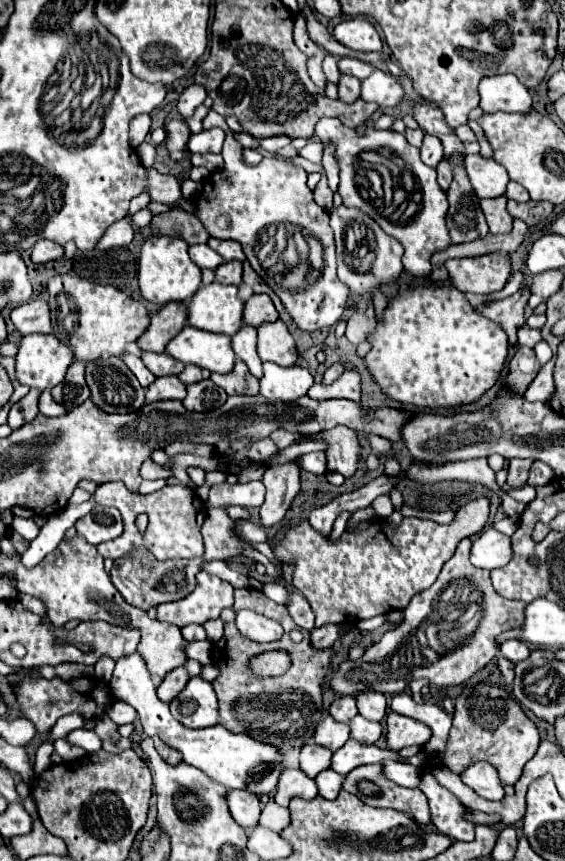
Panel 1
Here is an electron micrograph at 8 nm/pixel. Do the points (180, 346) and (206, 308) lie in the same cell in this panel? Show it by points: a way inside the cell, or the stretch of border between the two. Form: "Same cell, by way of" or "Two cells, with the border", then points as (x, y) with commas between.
Two cells, with the border (186, 326), (193, 326), (197, 329), (202, 329), (203, 331), (210, 331), (211, 333), (220, 333), (223, 335), (232, 336)

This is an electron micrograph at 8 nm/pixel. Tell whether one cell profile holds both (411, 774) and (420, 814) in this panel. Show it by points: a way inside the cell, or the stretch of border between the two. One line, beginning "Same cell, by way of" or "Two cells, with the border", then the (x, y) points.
Two cells, with the border (382, 762), (384, 774), (390, 780), (393, 780), (395, 783), (398, 783), (399, 785), (408, 788), (418, 788)

